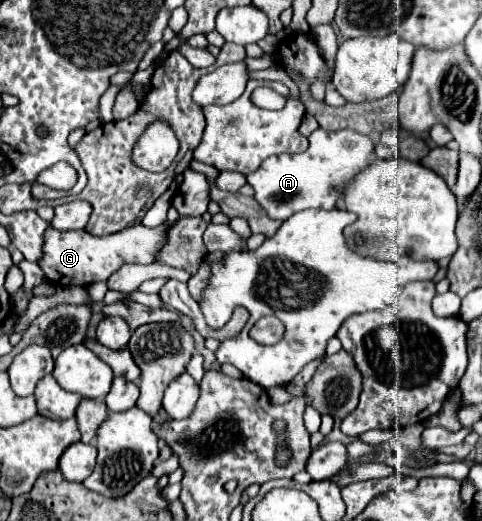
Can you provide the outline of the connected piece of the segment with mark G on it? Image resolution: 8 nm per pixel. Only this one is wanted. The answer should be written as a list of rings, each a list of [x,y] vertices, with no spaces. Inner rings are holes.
[[[142,224],[126,228],[108,236],[92,236],[86,230],[60,232],[54,226],[48,226],[44,232],[44,246],[40,268],[54,286],[90,286],[94,282],[106,280],[124,264],[152,264],[154,254],[160,248],[166,234],[166,224],[160,228],[146,228]]]

